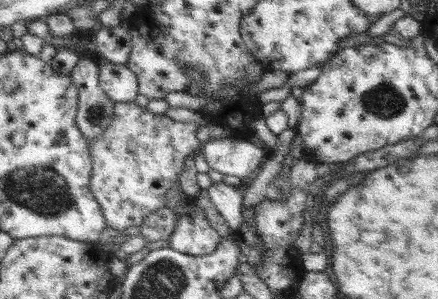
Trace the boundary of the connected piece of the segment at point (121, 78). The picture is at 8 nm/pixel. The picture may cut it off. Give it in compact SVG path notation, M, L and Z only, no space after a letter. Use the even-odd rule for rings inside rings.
M100 62L102 89L115 102L133 102L139 93L139 81L136 72L128 64Z

